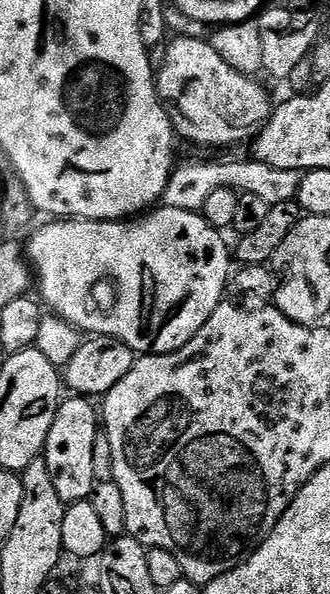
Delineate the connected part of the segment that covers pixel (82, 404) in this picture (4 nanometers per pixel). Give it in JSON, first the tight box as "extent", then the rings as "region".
{"extent":[44,398,100,505],"region":[[[66,398],[58,407],[56,422],[46,439],[44,461],[46,472],[50,475],[53,495],[58,496],[67,505],[77,500],[90,500],[96,487],[94,471],[94,451],[100,446],[100,412],[89,399]]]}

